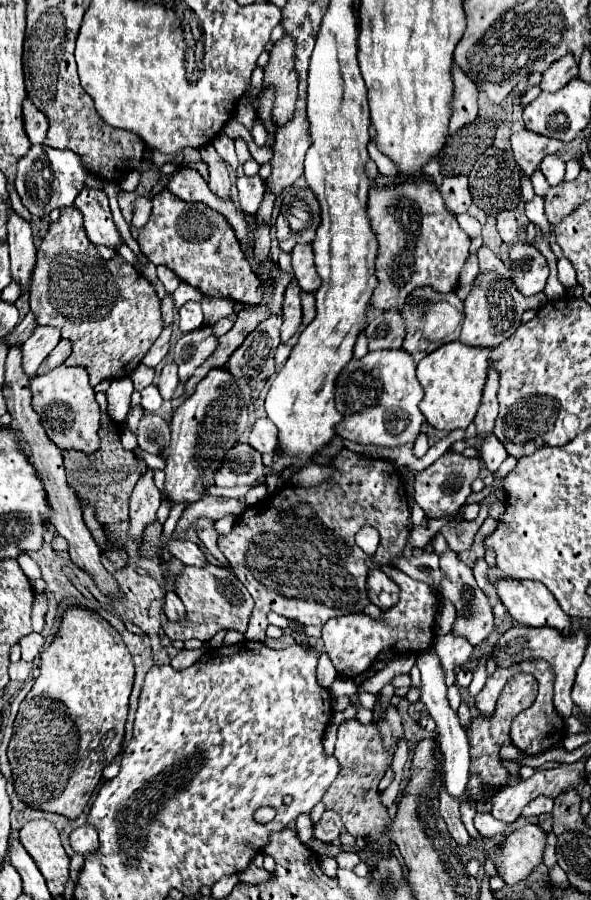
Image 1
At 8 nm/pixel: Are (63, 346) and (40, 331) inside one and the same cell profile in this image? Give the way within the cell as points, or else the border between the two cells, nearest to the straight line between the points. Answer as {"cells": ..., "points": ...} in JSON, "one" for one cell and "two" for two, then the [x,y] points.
{"cells":"two","points":[[37,375],[43,360],[49,356],[62,339]]}

